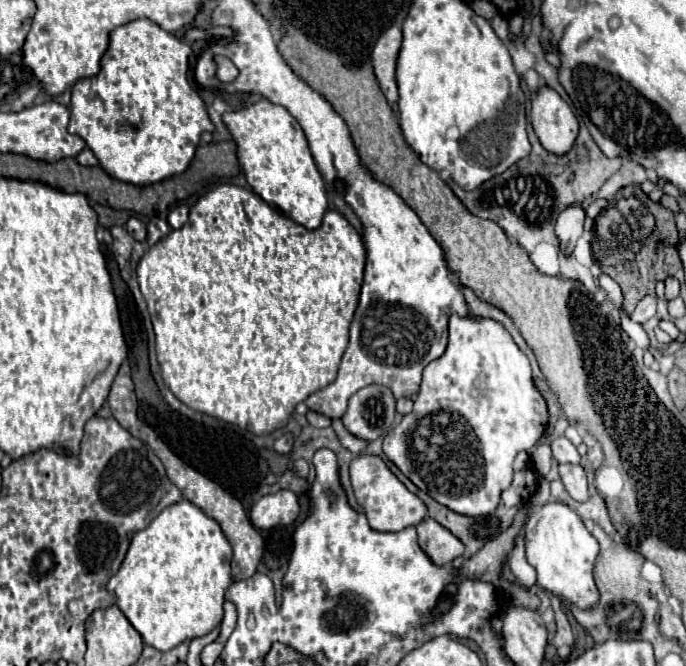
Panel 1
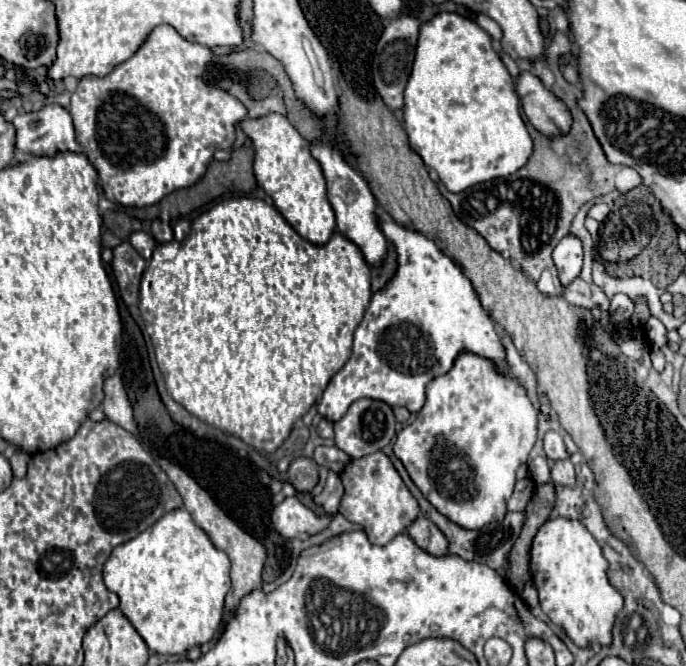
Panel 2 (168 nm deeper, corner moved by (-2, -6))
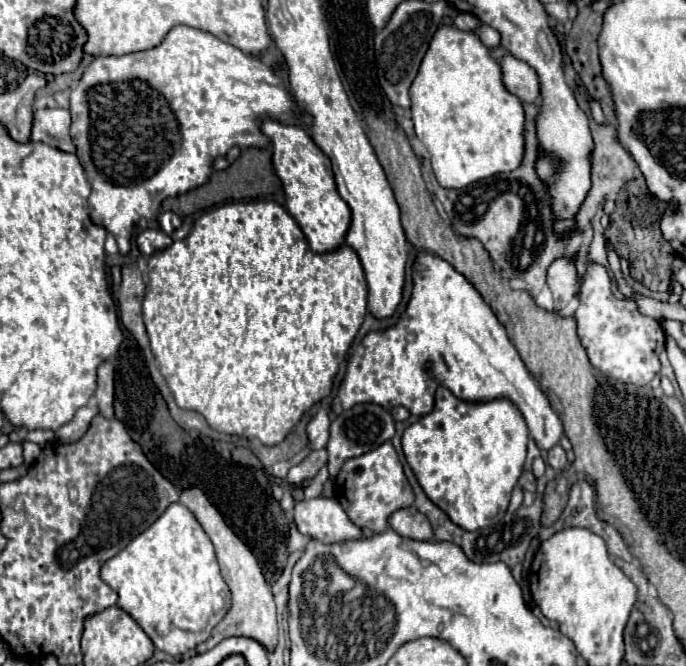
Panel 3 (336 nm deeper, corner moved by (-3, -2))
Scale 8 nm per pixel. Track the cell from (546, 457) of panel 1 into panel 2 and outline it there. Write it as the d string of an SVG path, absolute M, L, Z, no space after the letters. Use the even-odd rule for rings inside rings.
M546 457L534 459L534 461L530 463L530 467L528 467L528 473L530 473L530 477L532 477L532 481L534 481L536 485L546 485L546 483L550 483L550 467L548 467Z

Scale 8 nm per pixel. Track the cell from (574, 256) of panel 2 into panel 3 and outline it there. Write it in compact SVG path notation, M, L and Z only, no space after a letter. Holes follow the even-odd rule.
M561 257L547 271L547 285L553 293L553 311L561 311L577 293L577 269L575 261Z

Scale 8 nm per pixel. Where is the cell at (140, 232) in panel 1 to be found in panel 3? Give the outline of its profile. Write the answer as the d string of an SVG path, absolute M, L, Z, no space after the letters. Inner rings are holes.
M145 229L137 237L137 247L143 255L151 255L159 249L169 247L171 243L173 243L173 239L169 235L165 235L161 229Z

